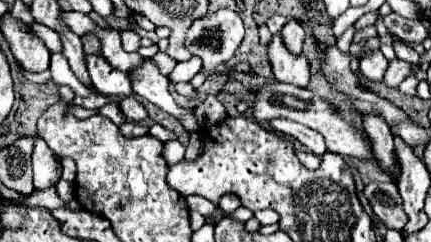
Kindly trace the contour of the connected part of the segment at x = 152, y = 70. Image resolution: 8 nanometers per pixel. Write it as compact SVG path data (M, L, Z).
M145 60L141 66L133 68L133 92L159 106L167 114L179 118L189 134L195 132L195 114L175 104L173 96L169 94L169 78L159 74L151 60Z

